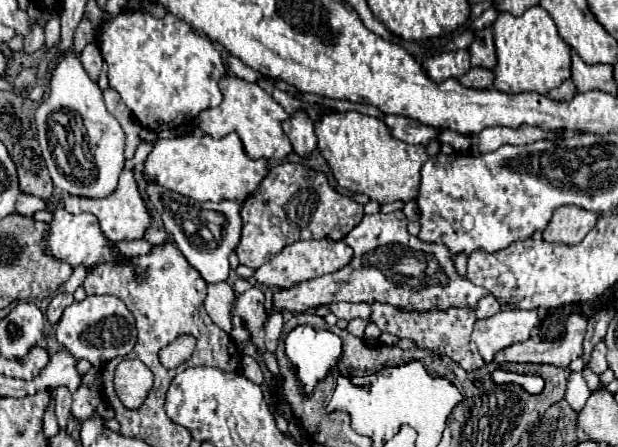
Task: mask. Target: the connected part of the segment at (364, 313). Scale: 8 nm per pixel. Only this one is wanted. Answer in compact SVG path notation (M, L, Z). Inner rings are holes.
M339 302L329 304L327 307L338 319L345 319L349 322L356 317L360 317L368 323L371 322L371 309L367 303Z

